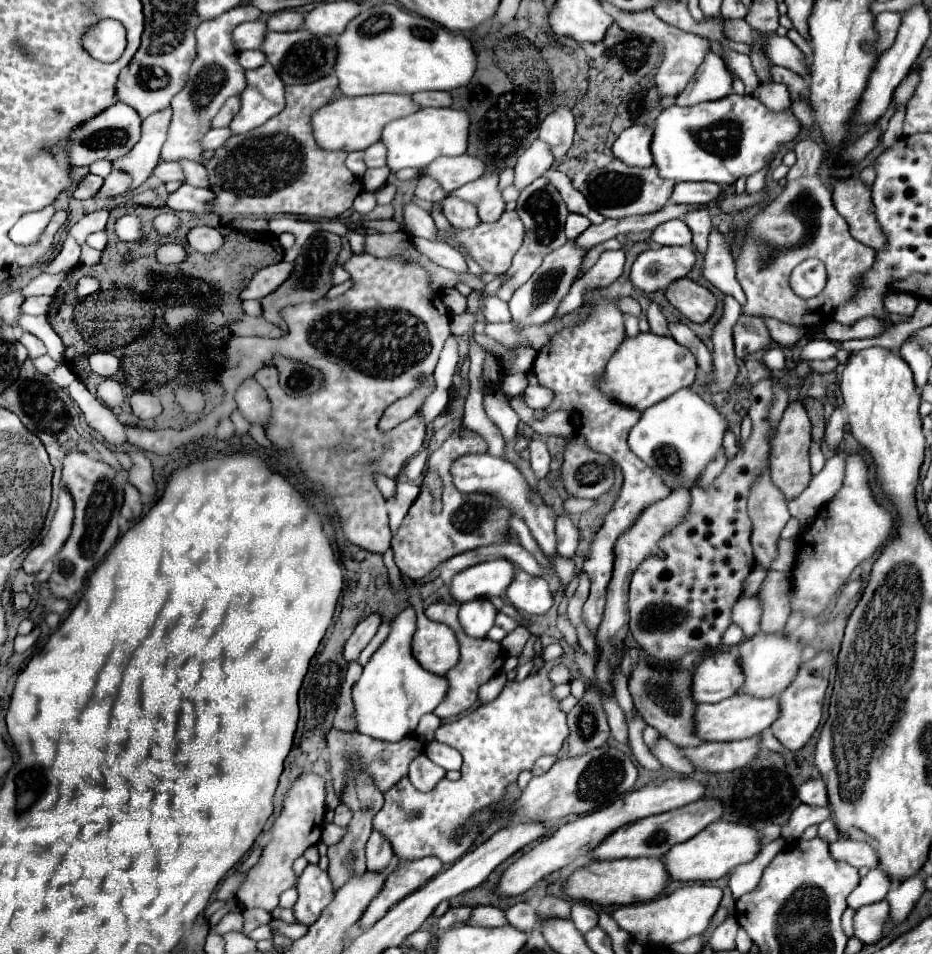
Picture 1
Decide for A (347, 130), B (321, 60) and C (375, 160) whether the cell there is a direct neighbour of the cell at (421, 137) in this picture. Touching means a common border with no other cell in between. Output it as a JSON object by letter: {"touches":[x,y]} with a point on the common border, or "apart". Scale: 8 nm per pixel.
{"A":{"touches":[397,119]},"B":"apart","C":{"touches":[386,151]}}

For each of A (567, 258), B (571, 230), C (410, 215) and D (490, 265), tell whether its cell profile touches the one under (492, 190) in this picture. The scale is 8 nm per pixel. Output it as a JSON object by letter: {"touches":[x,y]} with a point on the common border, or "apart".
{"A":"apart","B":"apart","C":"apart","D":{"touches":[493,221]}}

